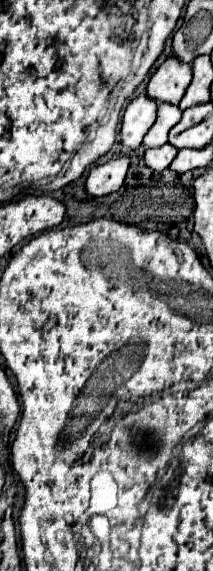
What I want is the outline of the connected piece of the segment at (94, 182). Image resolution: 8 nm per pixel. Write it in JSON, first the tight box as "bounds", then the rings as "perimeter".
{"bounds":[86,156,130,198],"perimeter":[[[126,156],[110,160],[102,166],[94,166],[86,178],[86,192],[94,198],[118,192],[128,172],[128,166],[130,166],[130,160]]]}

